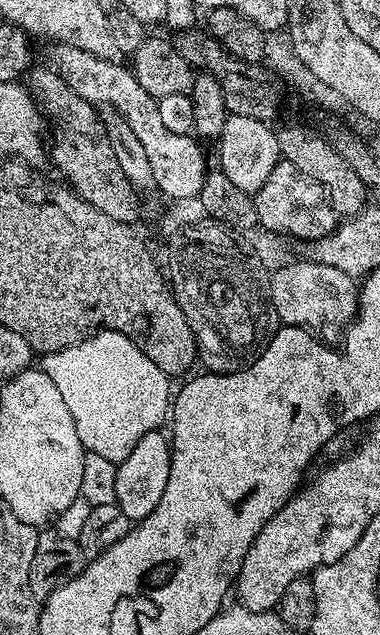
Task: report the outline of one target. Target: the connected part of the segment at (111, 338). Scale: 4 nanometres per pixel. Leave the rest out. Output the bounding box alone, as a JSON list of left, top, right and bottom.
[42,332,170,464]

